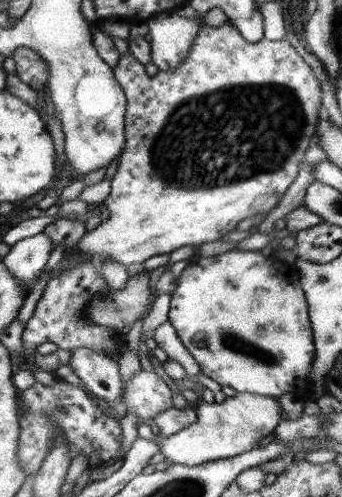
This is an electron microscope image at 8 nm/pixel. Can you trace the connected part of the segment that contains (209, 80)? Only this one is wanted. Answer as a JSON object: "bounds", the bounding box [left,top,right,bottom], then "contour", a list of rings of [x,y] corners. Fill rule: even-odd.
{"bounds":[50,22,323,274],"contour":[[[203,22],[194,38],[191,51],[188,53],[190,53],[190,56],[182,59],[182,63],[176,67],[176,70],[172,72],[159,71],[154,77],[147,75],[145,65],[141,65],[129,49],[124,55],[121,55],[121,60],[118,61],[118,65],[113,68],[113,71],[115,79],[121,85],[127,99],[125,146],[120,157],[120,164],[111,179],[111,193],[103,202],[103,205],[109,211],[109,217],[101,220],[94,229],[87,230],[79,239],[79,242],[75,243],[75,252],[71,263],[62,263],[61,261],[50,273],[54,274],[59,269],[74,267],[81,259],[93,259],[93,257],[101,263],[107,259],[116,261],[132,273],[138,269],[142,270],[143,263],[154,255],[170,254],[174,249],[184,245],[195,246],[209,241],[222,240],[224,235],[234,232],[238,223],[246,217],[270,212],[278,206],[280,199],[282,199],[281,196],[288,191],[288,187],[296,179],[300,165],[304,161],[305,153],[316,138],[318,121],[320,121],[320,113],[323,110],[321,107],[322,90],[320,90],[320,82],[314,76],[310,65],[306,64],[304,58],[296,52],[295,47],[290,45],[286,38],[278,41],[262,38],[256,43],[250,43],[230,23],[212,27]]]}

